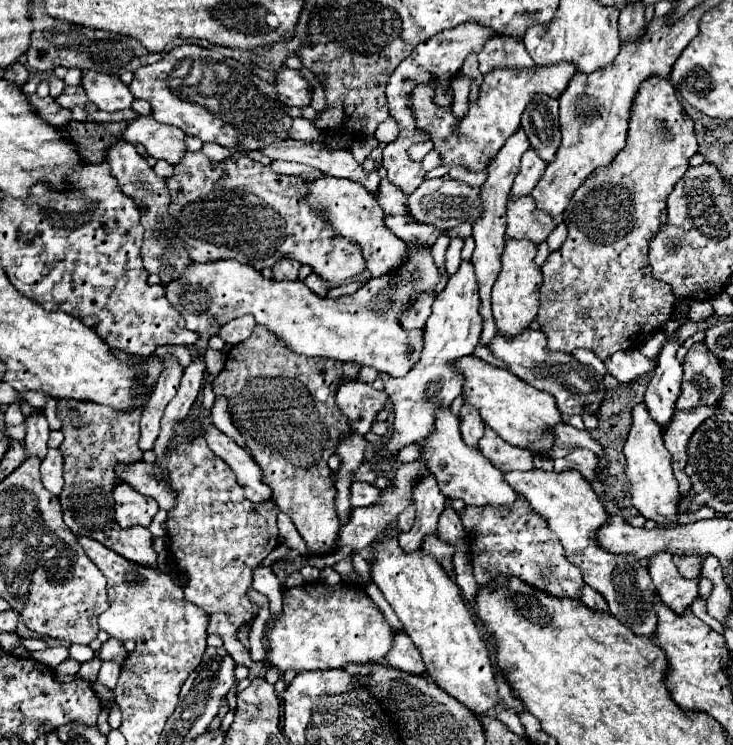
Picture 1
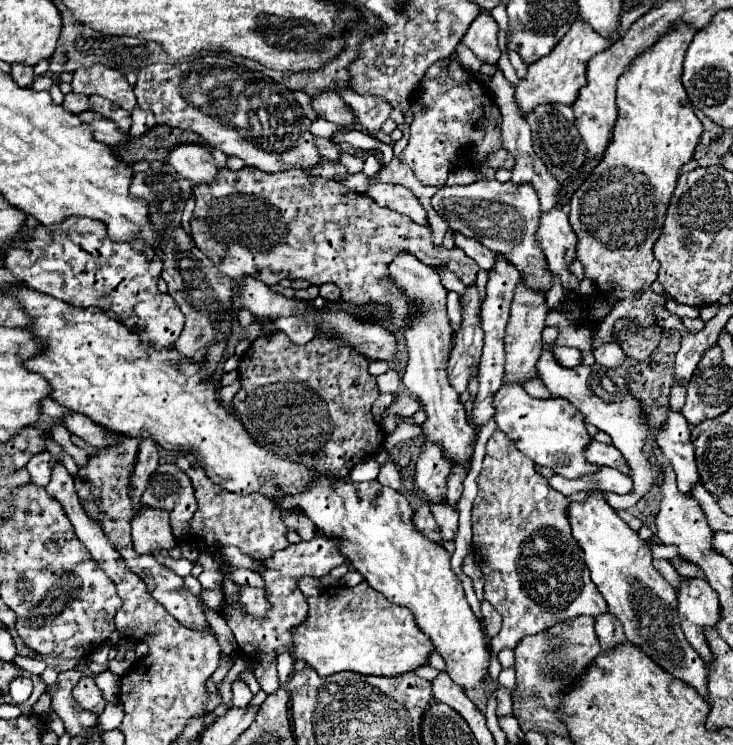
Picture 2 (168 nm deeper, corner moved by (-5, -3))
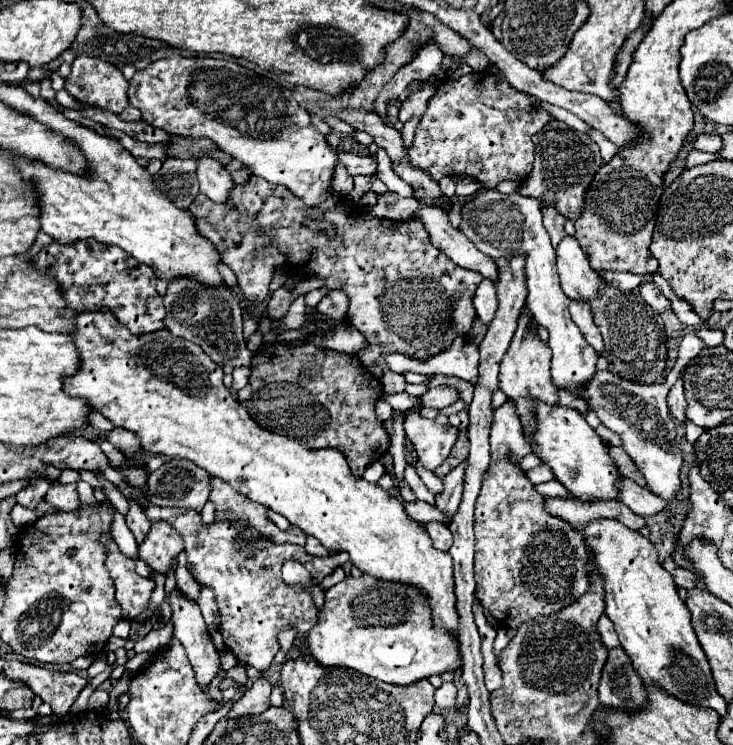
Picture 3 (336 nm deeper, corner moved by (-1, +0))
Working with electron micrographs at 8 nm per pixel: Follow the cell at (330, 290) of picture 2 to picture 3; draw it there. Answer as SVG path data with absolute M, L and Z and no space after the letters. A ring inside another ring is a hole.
M330 290L316 306L316 310L328 320L342 320L348 310L348 296L342 290Z

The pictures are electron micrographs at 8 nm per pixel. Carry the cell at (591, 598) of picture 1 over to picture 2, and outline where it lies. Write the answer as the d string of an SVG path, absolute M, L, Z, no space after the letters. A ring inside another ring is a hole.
M610 613L596 617L596 633L600 639L602 651L606 651L606 653L616 649L618 645L626 643L626 635L620 627L620 621L616 621L614 615L610 615Z

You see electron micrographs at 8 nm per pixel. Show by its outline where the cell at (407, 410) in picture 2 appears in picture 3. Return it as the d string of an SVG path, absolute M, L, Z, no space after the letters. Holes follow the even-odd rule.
M438 386L438 388L430 388L420 396L420 406L428 406L428 408L444 408L450 406L452 402L458 400L458 392L450 386Z

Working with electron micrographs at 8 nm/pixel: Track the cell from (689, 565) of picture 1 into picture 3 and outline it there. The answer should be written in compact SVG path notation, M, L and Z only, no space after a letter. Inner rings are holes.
M670 556L662 562L662 566L666 568L666 572L672 574L676 586L682 586L682 588L686 588L686 590L696 586L696 574L694 574L692 570L688 570L688 568L680 568Z

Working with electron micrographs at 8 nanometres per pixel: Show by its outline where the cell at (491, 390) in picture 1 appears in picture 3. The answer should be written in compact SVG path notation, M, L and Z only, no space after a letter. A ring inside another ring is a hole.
M532 400L534 406L534 434L530 436L532 452L554 470L556 480L566 486L568 492L582 500L614 500L614 482L620 476L616 464L610 460L606 444L600 436L586 424L584 416L568 406L548 406L544 402Z

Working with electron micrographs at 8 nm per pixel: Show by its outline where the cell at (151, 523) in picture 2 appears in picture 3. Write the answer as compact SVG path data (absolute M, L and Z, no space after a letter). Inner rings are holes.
M152 524L148 536L138 544L138 554L140 558L160 574L166 574L170 568L170 560L178 556L184 550L182 536L168 524Z

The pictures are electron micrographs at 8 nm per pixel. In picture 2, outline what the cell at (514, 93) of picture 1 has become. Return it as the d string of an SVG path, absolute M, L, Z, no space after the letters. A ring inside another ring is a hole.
M642 1L636 7L626 7L622 5L622 13L620 13L620 25L618 31L614 31L612 37L604 37L600 33L596 33L592 27L588 27L588 23L584 21L576 21L568 35L564 35L564 39L552 49L550 55L542 57L540 61L528 65L528 77L520 81L520 85L516 87L516 103L520 105L520 109L524 113L532 111L536 105L548 105L548 103L566 103L572 105L580 93L580 89L586 85L586 63L592 55L604 51L610 43L614 43L638 17L642 17L650 7L642 7Z

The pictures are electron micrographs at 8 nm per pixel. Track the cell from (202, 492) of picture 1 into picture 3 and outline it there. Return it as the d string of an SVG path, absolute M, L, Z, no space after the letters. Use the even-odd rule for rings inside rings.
M212 478L212 492L210 500L215 505L216 518L226 518L234 520L238 518L240 522L256 528L262 536L262 540L272 540L274 544L298 544L305 546L306 535L300 528L298 532L282 532L270 518L268 512L270 508L264 508L262 504L252 502L246 496L236 492L220 478Z

